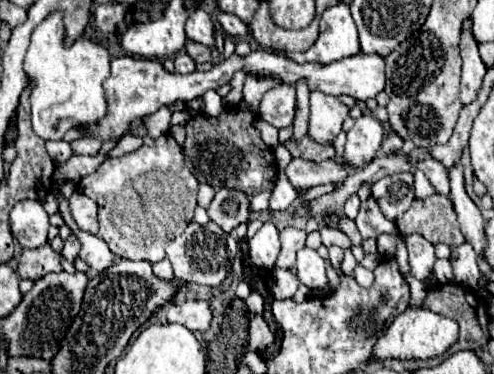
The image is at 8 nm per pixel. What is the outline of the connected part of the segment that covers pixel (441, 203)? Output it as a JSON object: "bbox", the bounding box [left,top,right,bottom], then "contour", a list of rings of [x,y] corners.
{"bbox":[395,193,465,247],"contour":[[[439,193],[427,199],[417,199],[411,209],[395,221],[395,225],[401,235],[419,233],[433,245],[445,243],[449,247],[457,247],[465,243],[449,197]]]}

